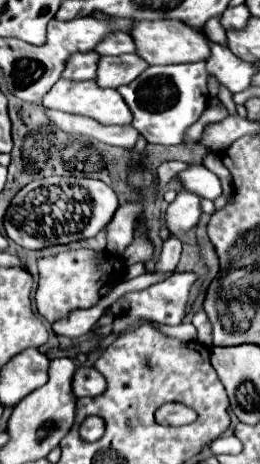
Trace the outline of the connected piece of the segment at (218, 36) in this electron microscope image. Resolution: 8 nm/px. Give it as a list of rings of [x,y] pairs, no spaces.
[[[219,17],[209,19],[209,21],[207,21],[207,25],[205,25],[205,29],[207,29],[207,35],[209,35],[209,39],[211,39],[211,41],[215,41],[215,43],[225,45],[225,47],[227,47],[227,35],[225,35],[227,31],[221,27]]]

